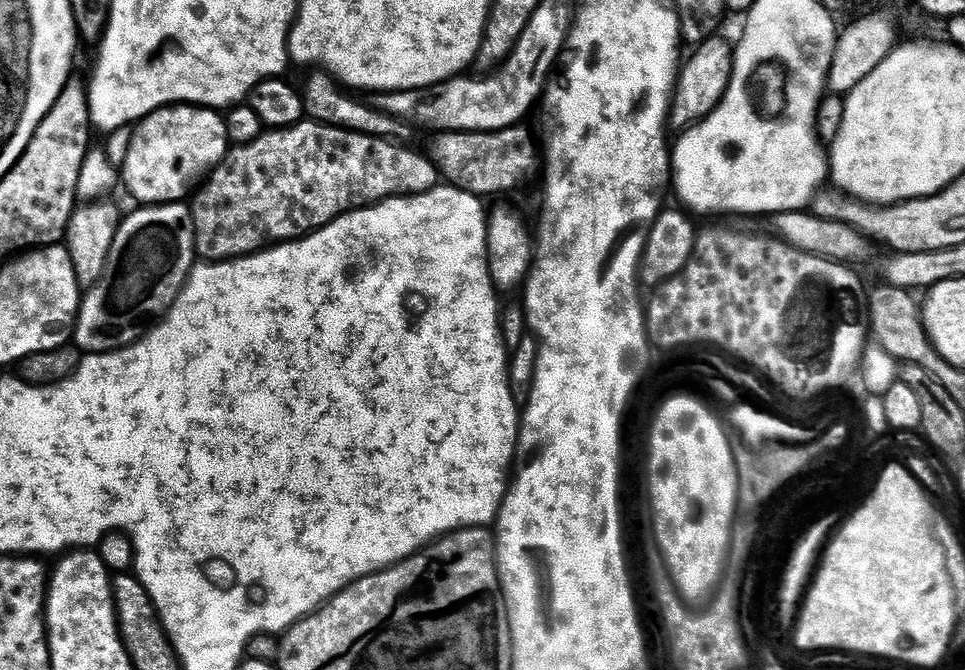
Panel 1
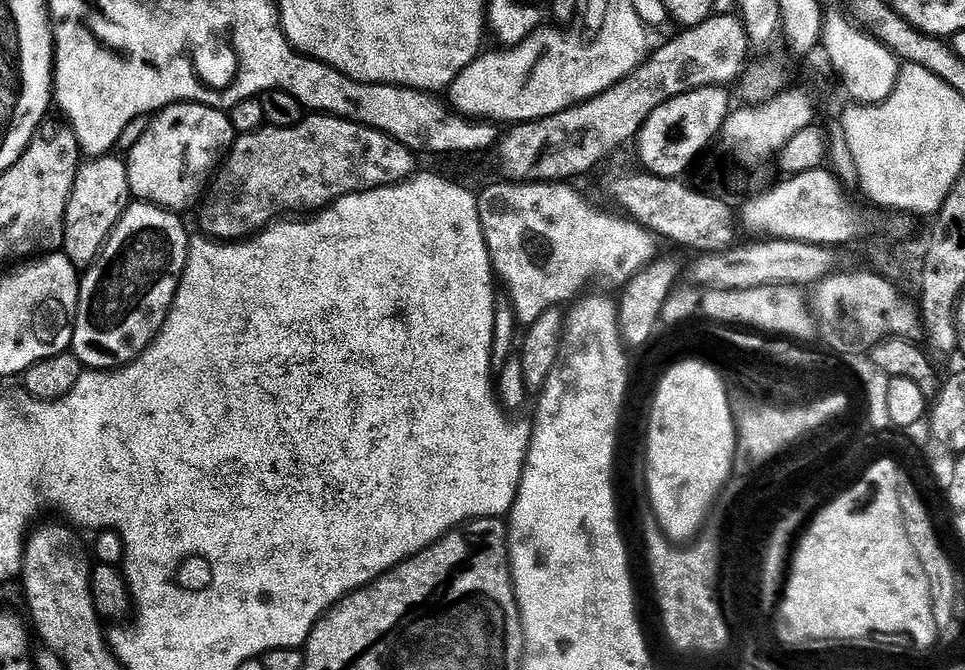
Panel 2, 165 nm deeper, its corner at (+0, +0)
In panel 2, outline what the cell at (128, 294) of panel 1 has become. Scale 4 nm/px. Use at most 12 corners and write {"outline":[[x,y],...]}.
{"outline":[[151,202],[83,273],[72,347],[132,363],[160,333],[190,235]]}

